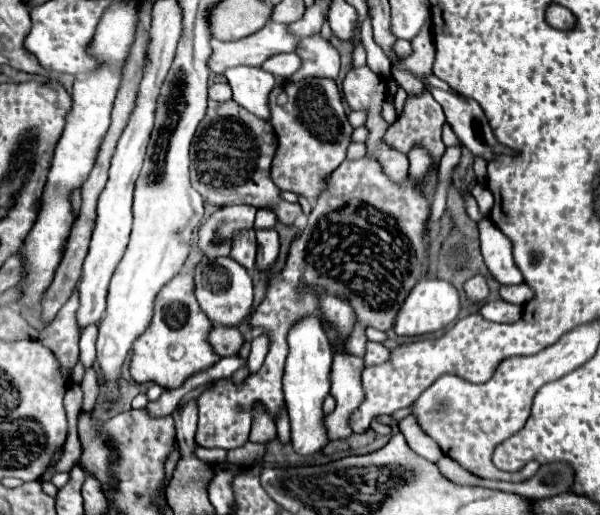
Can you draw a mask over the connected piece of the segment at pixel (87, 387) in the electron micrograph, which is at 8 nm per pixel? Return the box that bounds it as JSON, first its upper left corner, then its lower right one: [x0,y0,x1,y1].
[82,368,100,412]

